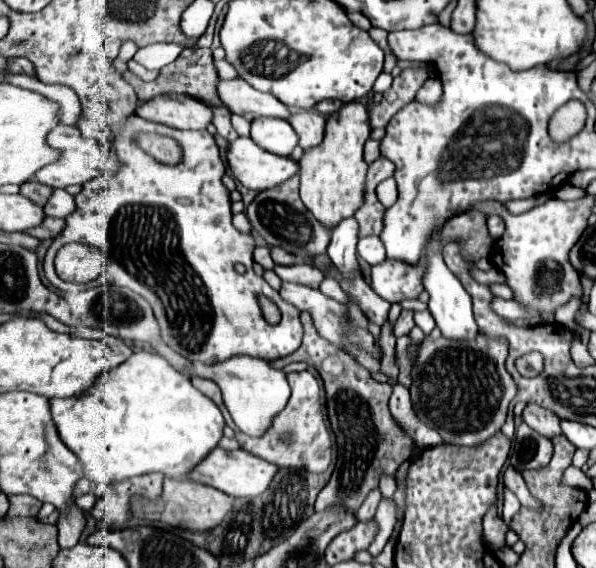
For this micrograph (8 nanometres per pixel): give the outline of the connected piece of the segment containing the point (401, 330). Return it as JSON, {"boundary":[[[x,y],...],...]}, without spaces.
{"boundary":[[[402,310],[396,326],[394,326],[394,336],[404,336],[414,328],[414,312],[412,310]]]}

